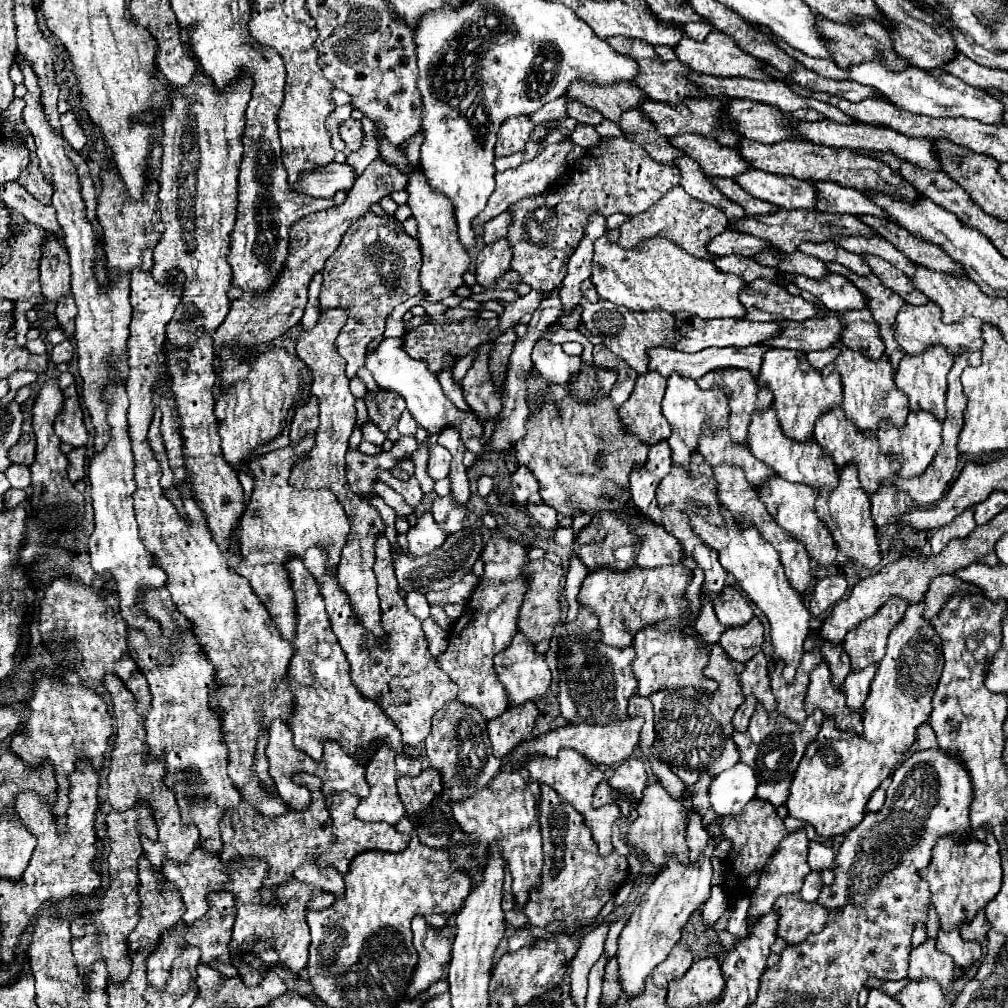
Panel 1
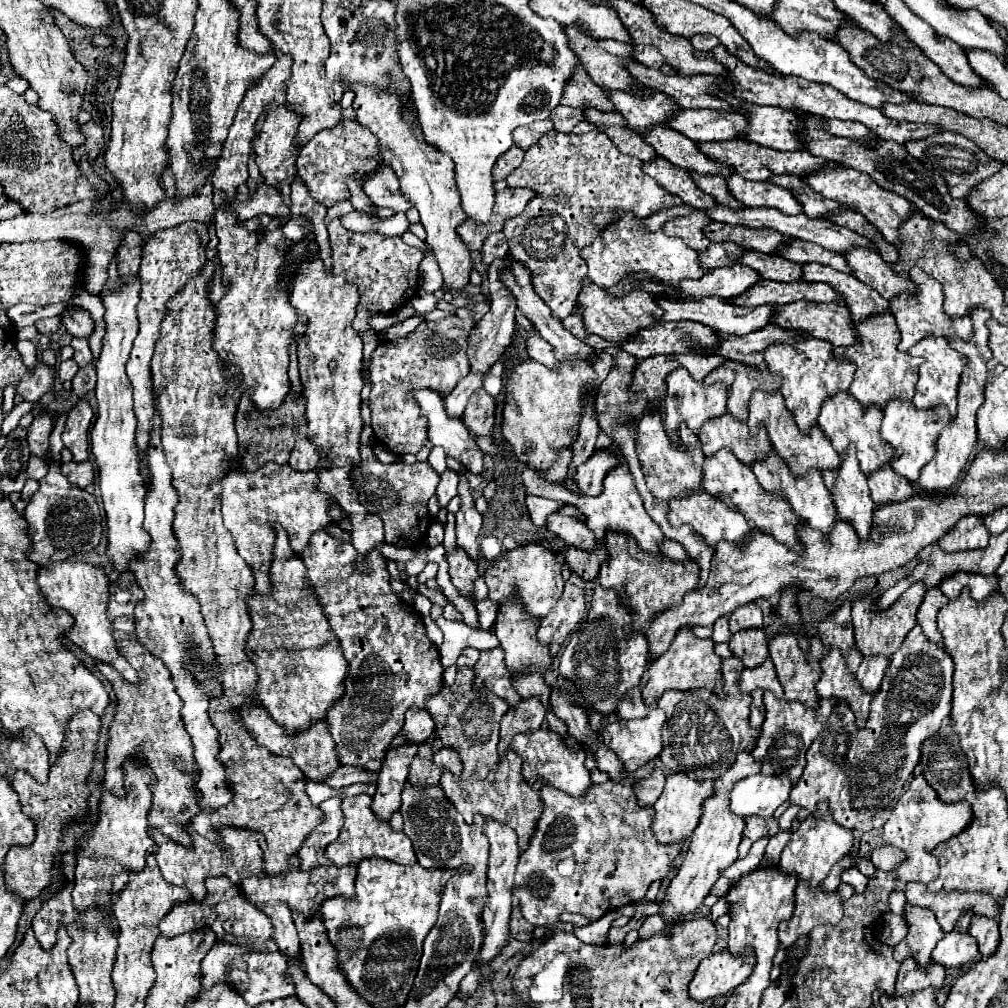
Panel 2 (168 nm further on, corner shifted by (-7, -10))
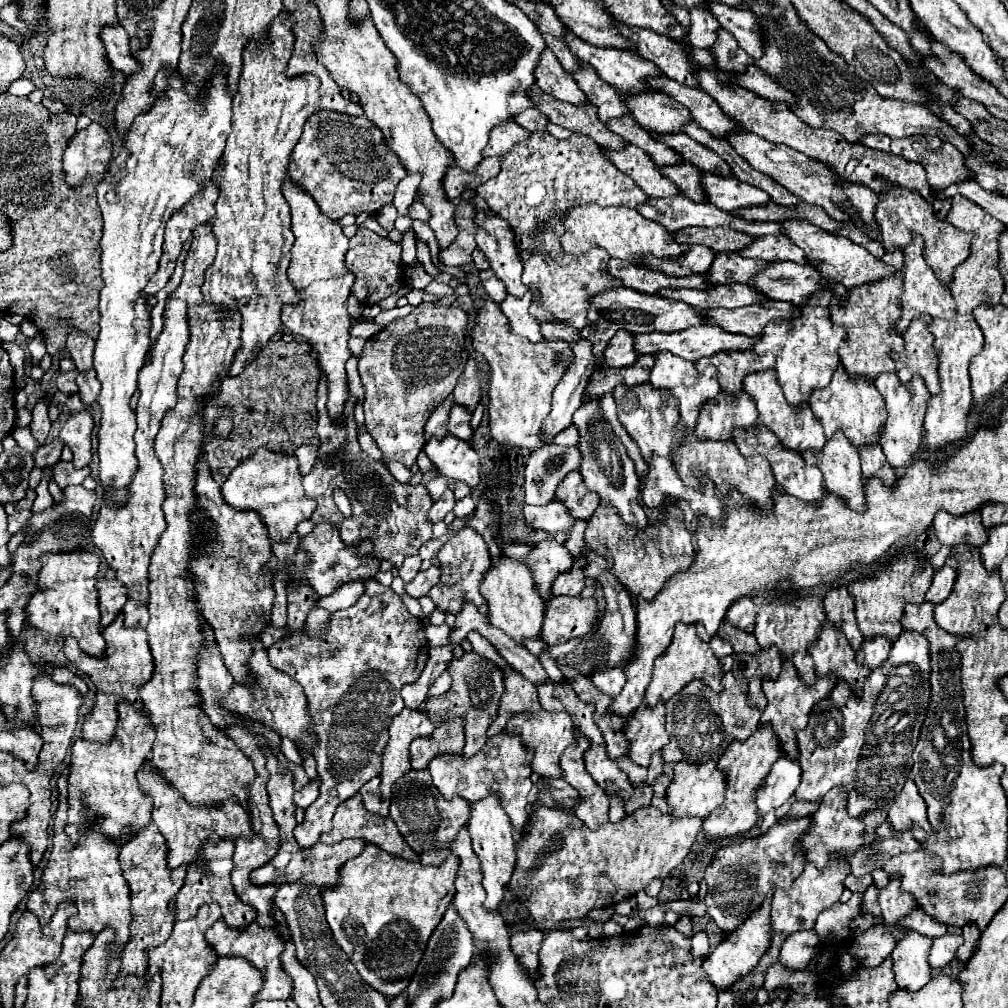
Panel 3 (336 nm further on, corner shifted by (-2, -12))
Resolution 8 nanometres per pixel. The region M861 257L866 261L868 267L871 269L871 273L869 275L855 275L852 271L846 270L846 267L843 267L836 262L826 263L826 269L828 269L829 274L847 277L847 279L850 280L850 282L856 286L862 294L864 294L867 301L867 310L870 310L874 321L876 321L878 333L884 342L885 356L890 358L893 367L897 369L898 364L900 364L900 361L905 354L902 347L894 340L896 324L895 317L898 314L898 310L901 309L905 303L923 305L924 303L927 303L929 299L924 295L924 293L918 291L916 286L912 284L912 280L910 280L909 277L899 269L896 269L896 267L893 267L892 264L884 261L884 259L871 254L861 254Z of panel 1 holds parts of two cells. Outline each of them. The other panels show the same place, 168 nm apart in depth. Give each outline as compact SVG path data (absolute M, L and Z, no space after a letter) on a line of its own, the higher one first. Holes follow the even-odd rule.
M861 254L861 257L870 267L872 274L880 279L882 285L900 295L905 303L923 305L929 301L926 295L918 291L916 286L912 284L912 280L892 264L876 255Z
M836 262L826 263L826 269L828 269L829 274L847 277L864 294L867 301L867 310L870 310L874 321L876 321L878 333L884 342L885 356L890 358L893 367L897 369L905 354L902 347L894 340L895 317L898 310L905 305L902 297L882 285L880 279L872 272L869 275L855 275Z

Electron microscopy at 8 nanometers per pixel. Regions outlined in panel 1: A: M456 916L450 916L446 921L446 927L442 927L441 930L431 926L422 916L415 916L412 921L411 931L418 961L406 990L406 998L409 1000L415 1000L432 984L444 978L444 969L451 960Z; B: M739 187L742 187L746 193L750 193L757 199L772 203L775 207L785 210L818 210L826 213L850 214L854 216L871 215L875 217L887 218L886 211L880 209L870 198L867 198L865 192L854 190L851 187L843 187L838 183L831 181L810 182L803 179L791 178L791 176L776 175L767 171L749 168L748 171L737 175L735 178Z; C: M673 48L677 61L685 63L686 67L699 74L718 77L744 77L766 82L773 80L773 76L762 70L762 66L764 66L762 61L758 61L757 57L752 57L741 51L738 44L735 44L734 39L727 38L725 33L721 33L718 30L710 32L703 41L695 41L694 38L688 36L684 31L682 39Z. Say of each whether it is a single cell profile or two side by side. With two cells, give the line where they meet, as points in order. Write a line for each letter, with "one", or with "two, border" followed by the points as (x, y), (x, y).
A: one
B: two, border (811, 182), (816, 191), (815, 209)
C: one

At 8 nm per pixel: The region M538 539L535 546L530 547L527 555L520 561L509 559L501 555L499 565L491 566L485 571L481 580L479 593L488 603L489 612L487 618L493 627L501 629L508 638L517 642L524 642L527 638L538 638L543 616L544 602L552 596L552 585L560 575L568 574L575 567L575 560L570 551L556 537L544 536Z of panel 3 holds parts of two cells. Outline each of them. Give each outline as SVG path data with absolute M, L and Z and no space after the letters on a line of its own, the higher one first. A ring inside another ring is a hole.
M544 536L538 539L535 546L530 547L527 555L521 559L523 563L528 564L536 589L542 600L549 600L552 596L552 585L554 580L560 575L568 574L571 569L575 567L575 560L571 557L570 551L564 544L556 537Z
M501 555L501 559L499 565L491 566L485 571L479 588L479 593L488 603L487 618L493 627L501 629L508 638L517 642L524 642L527 638L538 638L545 615L545 600L542 600L536 589L532 570L522 560L516 561L504 555Z

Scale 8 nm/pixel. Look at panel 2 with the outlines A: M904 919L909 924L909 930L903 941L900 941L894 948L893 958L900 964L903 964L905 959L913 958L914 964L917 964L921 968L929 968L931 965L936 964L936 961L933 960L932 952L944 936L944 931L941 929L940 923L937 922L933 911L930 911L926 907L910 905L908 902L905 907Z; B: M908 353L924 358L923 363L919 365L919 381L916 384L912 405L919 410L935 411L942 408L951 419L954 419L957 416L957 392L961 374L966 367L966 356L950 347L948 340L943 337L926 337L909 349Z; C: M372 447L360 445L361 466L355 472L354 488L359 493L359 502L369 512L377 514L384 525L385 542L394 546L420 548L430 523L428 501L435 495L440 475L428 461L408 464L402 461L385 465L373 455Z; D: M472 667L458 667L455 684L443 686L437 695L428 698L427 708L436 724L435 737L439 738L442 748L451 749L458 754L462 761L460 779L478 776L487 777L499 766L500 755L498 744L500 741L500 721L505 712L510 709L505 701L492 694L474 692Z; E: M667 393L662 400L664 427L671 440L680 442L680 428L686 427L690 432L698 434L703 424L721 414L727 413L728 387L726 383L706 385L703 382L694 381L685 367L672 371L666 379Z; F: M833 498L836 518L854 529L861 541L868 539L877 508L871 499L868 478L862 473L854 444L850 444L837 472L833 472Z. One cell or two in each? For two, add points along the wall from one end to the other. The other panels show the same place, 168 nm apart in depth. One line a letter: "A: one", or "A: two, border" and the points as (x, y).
A: one
B: one
C: one
D: one
E: one
F: one

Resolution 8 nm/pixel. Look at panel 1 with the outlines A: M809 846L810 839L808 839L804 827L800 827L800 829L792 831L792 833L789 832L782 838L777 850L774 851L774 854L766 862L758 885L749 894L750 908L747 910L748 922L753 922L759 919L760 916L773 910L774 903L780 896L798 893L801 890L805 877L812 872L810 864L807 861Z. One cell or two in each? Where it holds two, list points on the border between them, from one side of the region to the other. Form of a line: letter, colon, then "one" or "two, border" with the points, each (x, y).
A: one

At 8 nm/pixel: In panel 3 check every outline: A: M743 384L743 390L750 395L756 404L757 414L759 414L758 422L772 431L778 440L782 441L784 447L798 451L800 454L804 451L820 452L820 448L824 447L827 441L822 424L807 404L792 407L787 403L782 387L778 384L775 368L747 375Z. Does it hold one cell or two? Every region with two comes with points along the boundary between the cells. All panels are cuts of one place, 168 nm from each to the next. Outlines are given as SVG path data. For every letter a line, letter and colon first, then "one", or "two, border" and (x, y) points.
A: one

